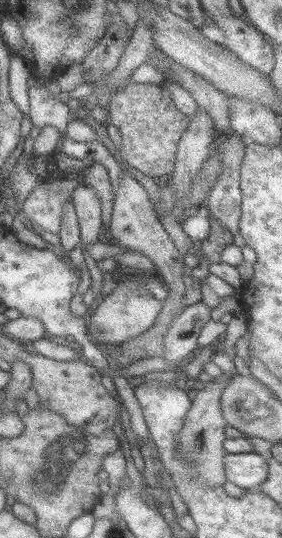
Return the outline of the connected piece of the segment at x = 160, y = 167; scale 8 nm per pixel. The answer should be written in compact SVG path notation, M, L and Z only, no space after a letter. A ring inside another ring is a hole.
M166 81L132 82L122 92L112 93L109 105L111 124L120 131L123 143L119 155L144 175L158 180L167 179L173 172L179 141L190 125L190 118L179 110Z

